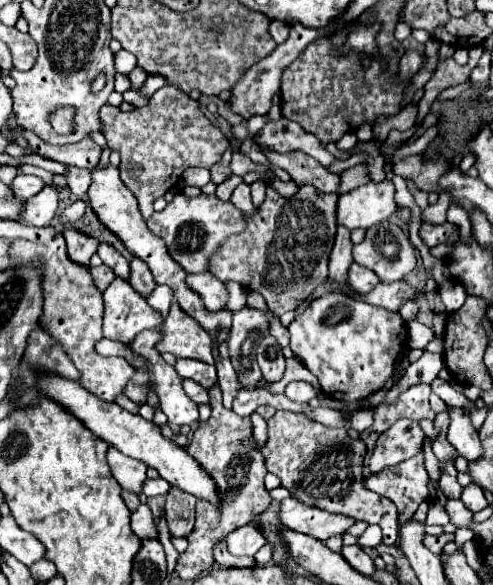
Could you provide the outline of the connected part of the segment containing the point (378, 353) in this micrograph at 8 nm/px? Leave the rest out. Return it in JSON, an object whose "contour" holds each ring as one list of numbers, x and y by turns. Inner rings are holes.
{"contour":[[331,292,313,300,305,312,289,324,289,334,293,354,317,376,321,390,329,398,357,402,377,392,391,376,395,356,407,338,407,326,397,312]]}

